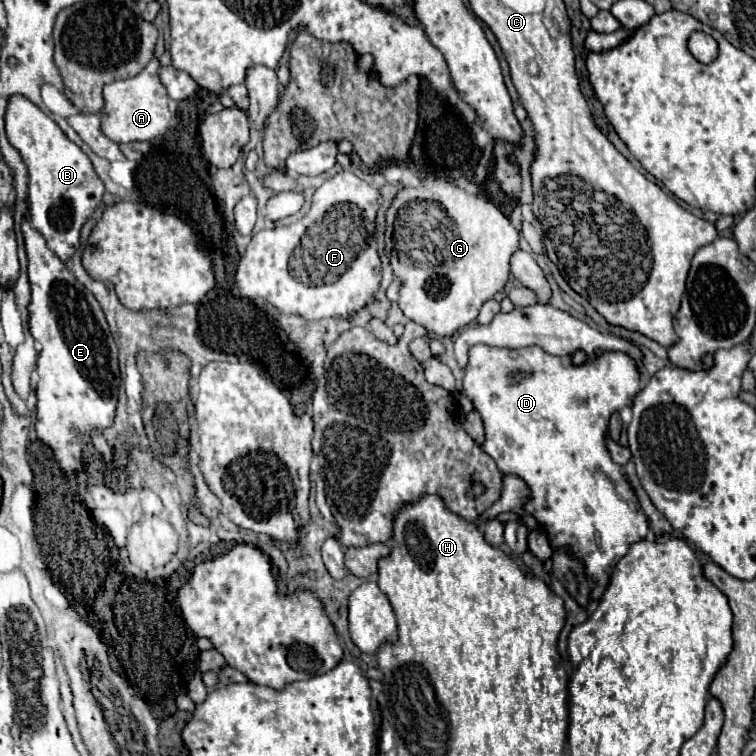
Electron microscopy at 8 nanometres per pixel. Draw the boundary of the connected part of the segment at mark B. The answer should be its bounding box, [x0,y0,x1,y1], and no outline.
[6,95,104,263]

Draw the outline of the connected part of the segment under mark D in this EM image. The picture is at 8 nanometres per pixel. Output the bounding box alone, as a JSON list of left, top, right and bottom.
[464,345,648,587]

